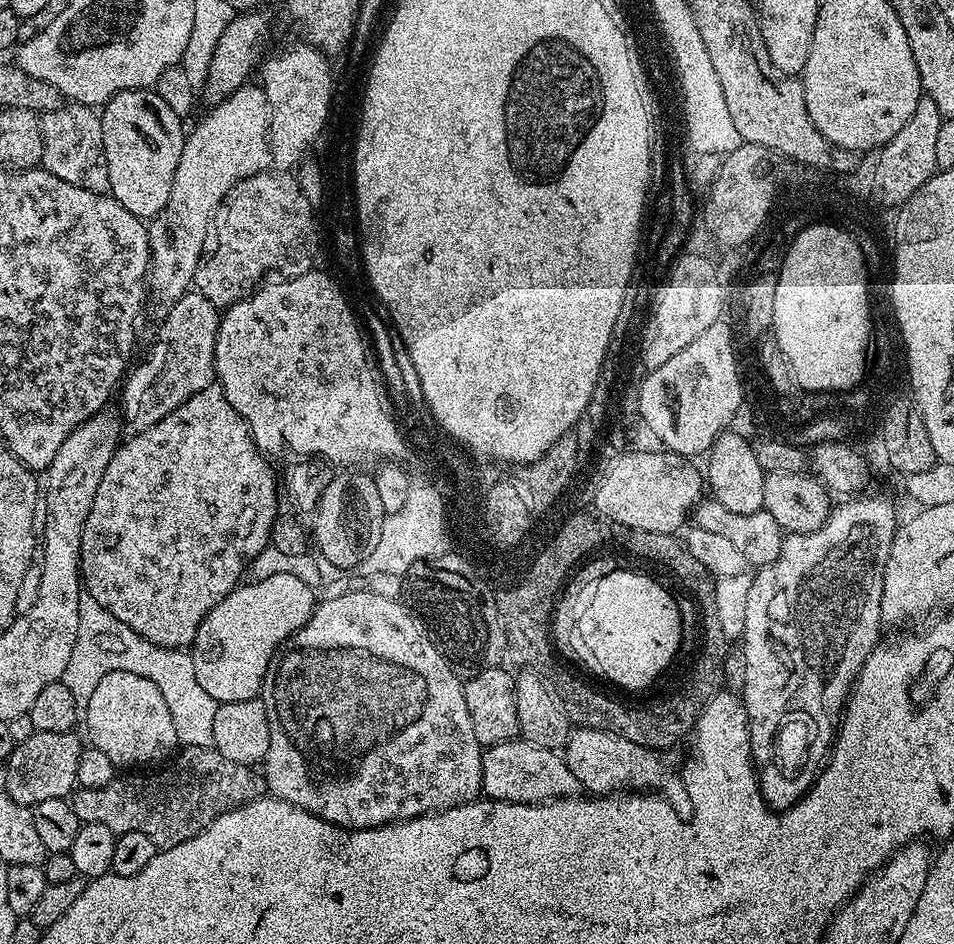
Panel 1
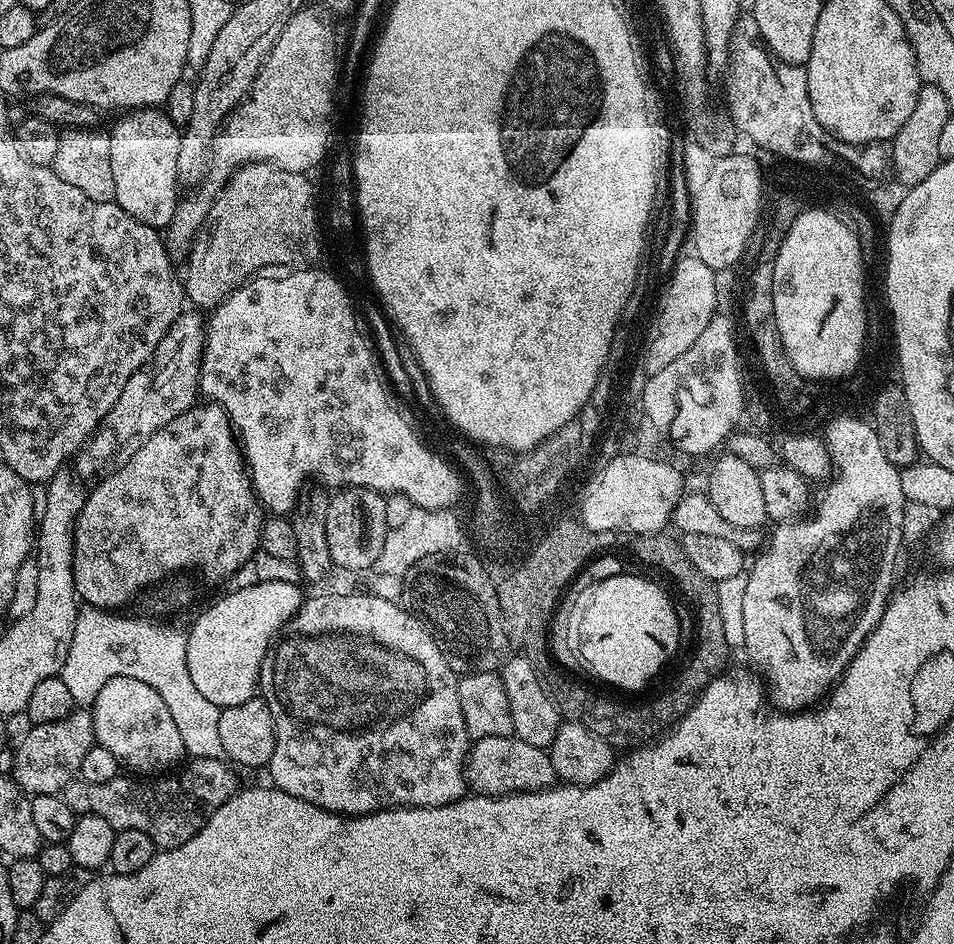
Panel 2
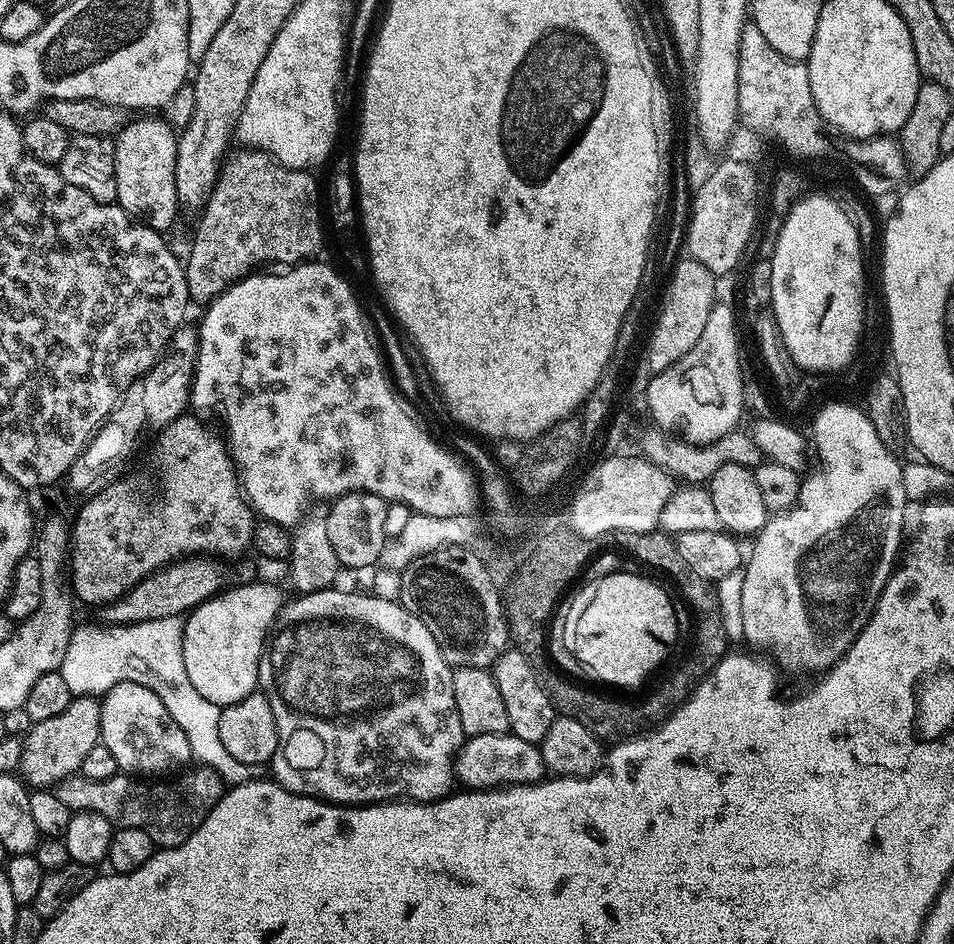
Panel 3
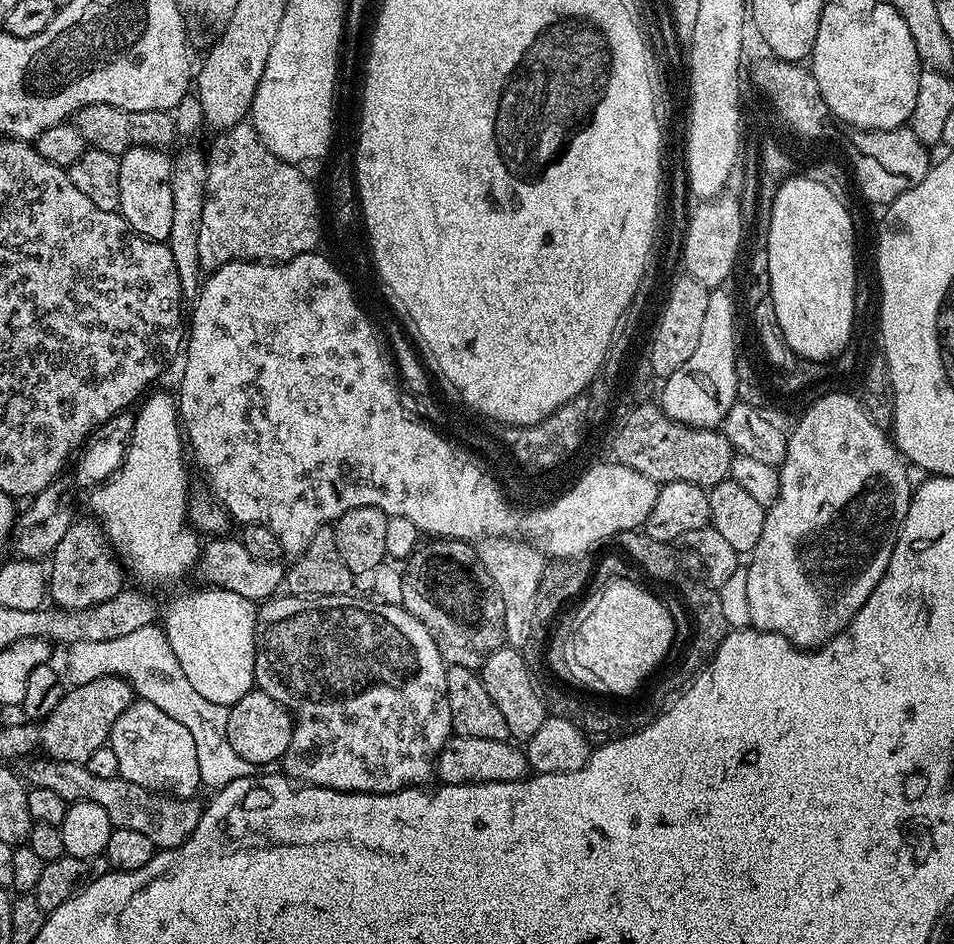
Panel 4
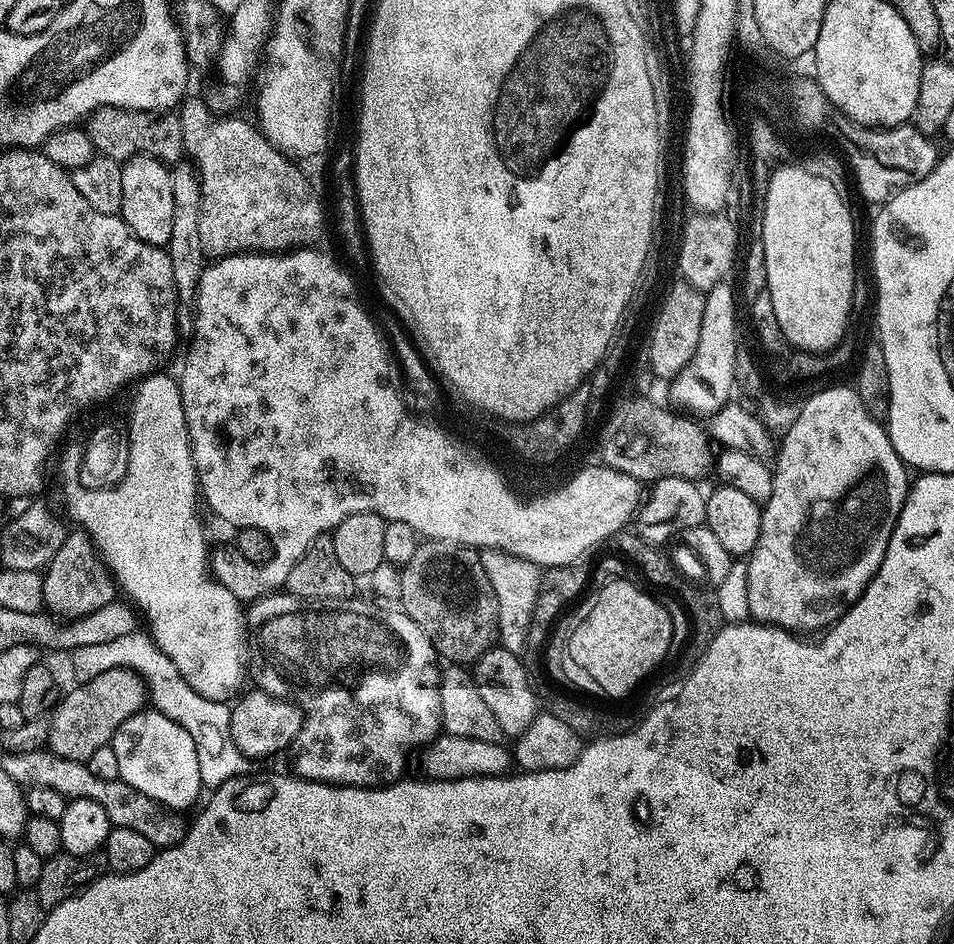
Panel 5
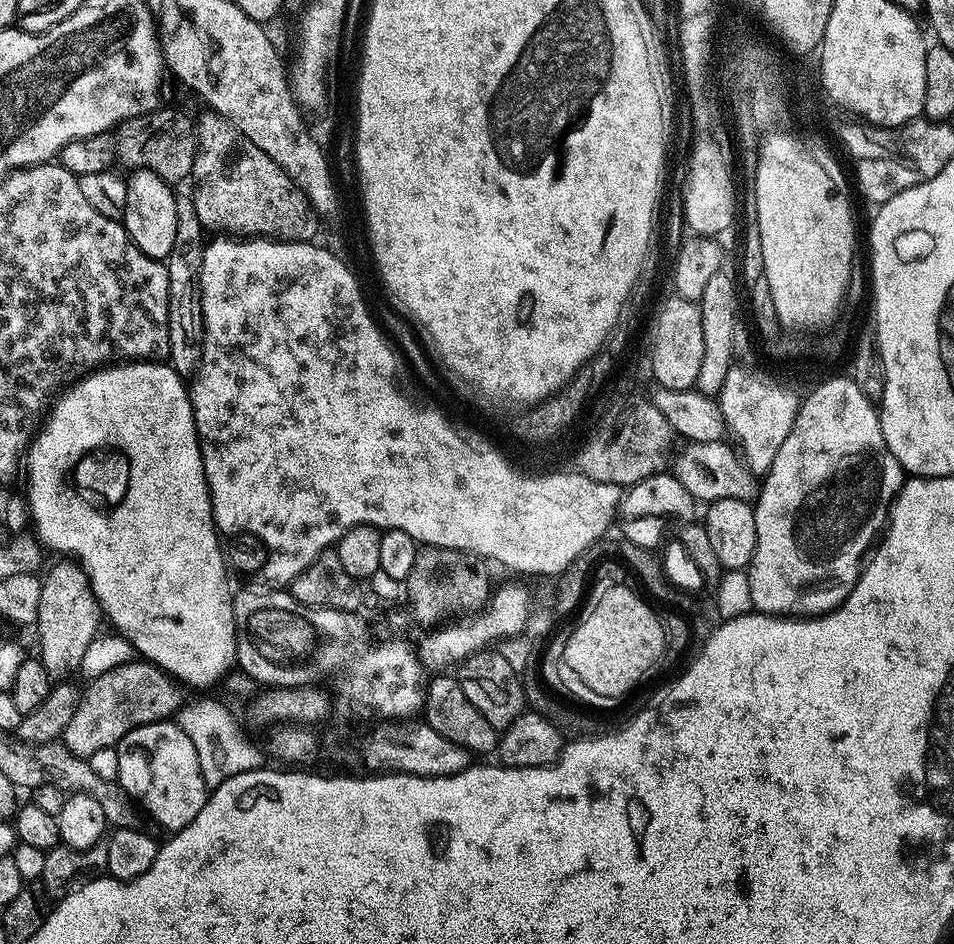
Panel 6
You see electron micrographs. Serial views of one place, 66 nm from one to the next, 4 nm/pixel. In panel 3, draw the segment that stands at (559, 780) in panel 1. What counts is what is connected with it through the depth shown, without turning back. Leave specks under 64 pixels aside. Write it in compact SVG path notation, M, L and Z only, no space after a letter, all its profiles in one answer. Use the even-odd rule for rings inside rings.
M508 732L478 734L465 739L454 757L454 776L465 789L487 790L514 784L534 784L541 779L540 749Z

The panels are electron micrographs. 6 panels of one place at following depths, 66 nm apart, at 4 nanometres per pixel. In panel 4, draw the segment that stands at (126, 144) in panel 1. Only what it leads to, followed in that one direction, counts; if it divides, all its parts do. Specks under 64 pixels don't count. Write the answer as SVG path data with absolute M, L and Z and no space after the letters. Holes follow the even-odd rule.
M132 147L119 157L119 213L145 240L167 241L174 218L174 194L170 190L172 160L159 147Z

